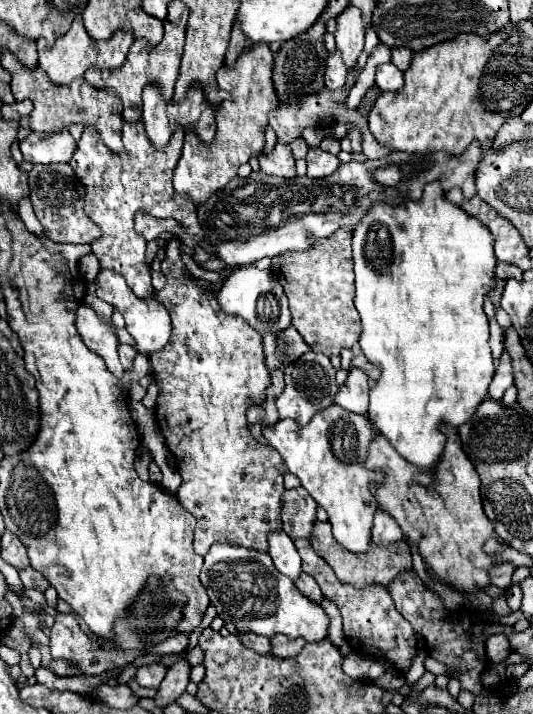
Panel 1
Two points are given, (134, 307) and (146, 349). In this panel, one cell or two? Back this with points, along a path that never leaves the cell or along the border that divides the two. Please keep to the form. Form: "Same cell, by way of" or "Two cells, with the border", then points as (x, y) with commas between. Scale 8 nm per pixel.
Same cell, by way of (145, 328)

